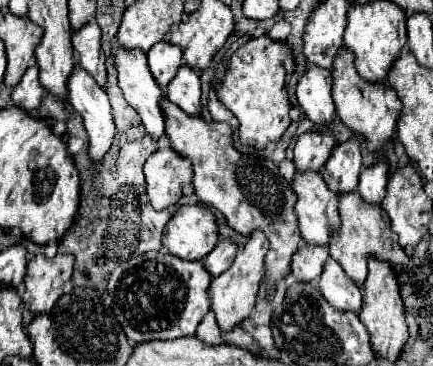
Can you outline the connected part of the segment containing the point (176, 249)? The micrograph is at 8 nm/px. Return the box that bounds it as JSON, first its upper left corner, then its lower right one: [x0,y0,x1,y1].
[163,205,219,261]

